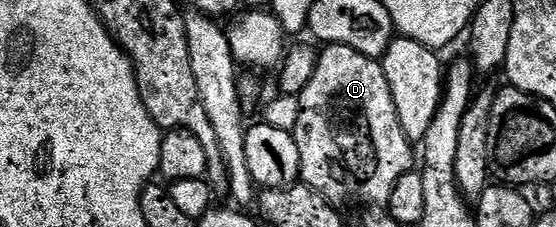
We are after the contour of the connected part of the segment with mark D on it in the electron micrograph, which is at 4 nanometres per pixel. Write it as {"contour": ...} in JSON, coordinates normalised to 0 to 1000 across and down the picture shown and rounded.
{"contour":[[[585,198],[570,256],[567,330],[559,330],[559,366],[552,366],[538,432],[541,485],[525,595],[541,687],[540,793],[608,912],[621,912],[626,885],[698,907],[718,771],[745,740],[745,643],[725,595],[725,559],[718,559],[718,507],[710,507],[703,383],[696,383],[683,264],[638,225],[638,207]]]}

